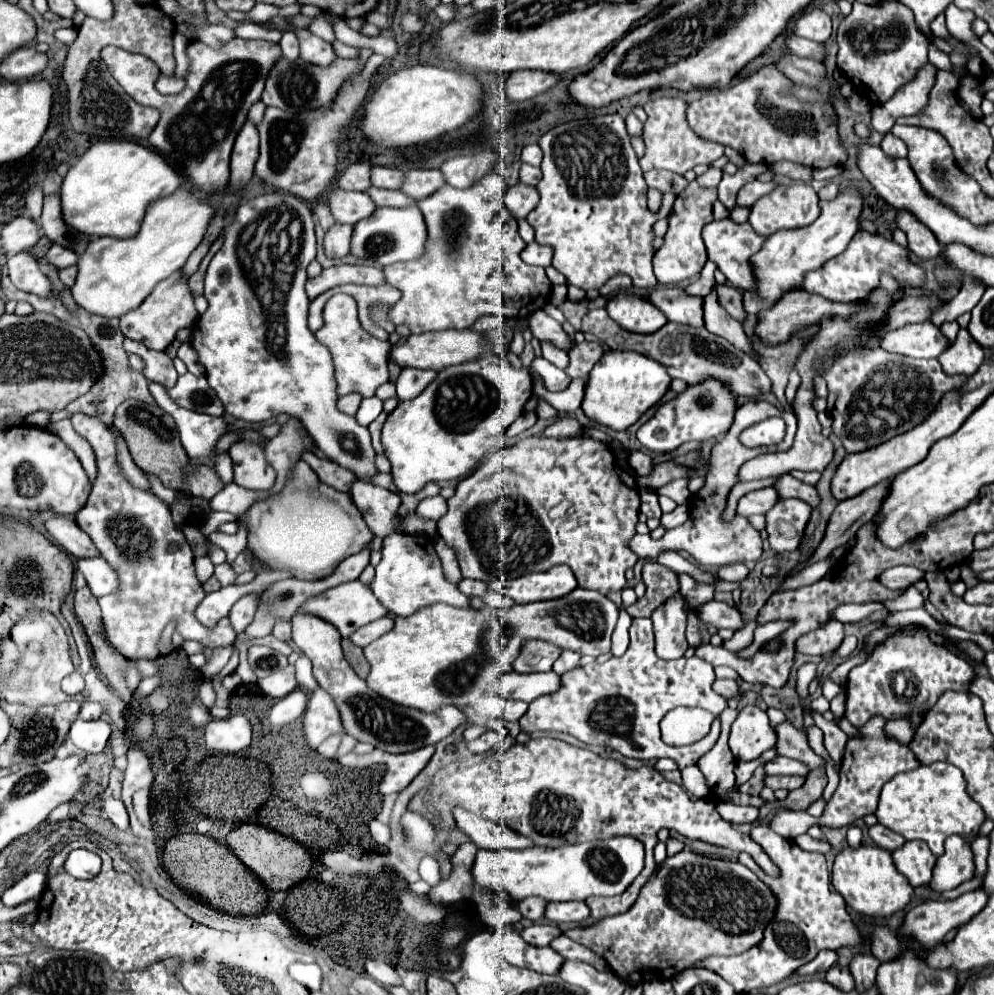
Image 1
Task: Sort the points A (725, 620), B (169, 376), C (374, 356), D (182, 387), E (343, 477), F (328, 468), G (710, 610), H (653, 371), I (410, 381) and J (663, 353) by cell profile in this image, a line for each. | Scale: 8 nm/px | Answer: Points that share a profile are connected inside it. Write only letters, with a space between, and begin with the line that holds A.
A G
B
C
D
E F
H
I
J

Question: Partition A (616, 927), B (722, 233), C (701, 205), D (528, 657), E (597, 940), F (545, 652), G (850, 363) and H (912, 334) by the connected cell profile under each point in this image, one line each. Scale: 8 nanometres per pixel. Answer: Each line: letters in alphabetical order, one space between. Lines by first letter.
A E
B
C
D F
G
H

